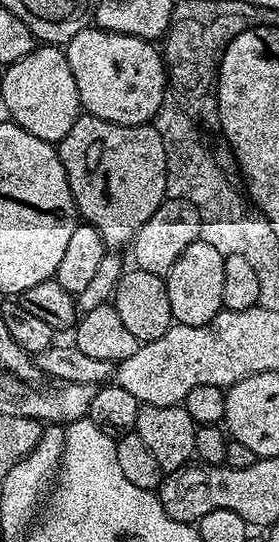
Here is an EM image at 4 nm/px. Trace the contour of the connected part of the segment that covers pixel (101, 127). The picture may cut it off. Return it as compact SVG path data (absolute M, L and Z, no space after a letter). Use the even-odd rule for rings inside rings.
M82 113L58 150L79 218L96 230L105 248L127 248L167 194L165 149L155 126L118 125Z

